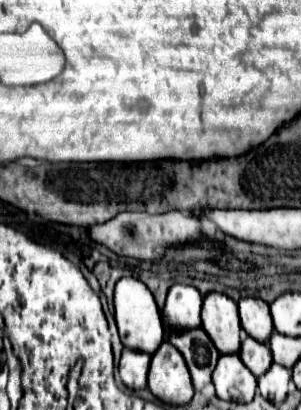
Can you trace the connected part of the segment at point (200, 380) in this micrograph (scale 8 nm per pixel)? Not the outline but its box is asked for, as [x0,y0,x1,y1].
[164,327,220,391]

